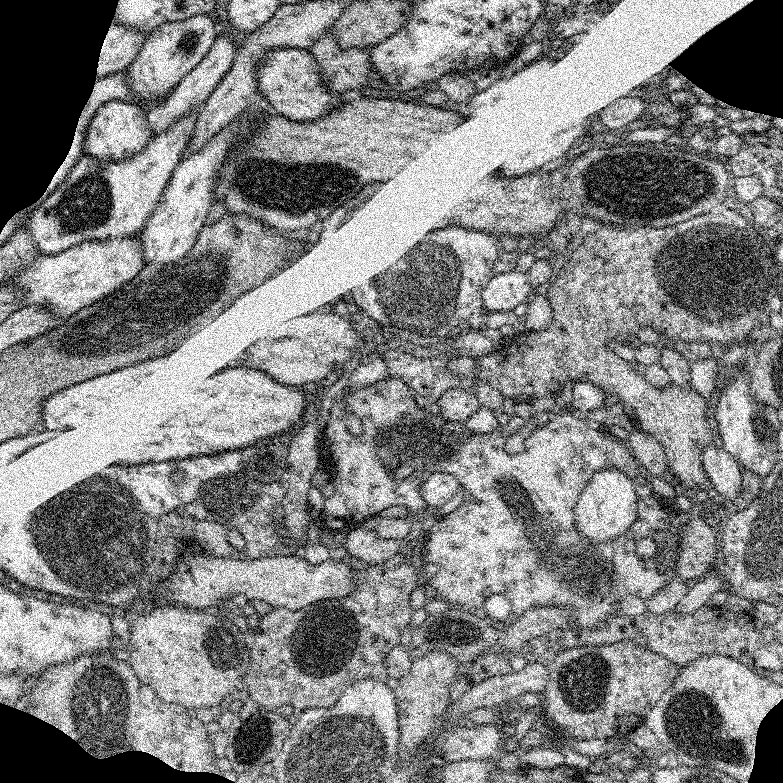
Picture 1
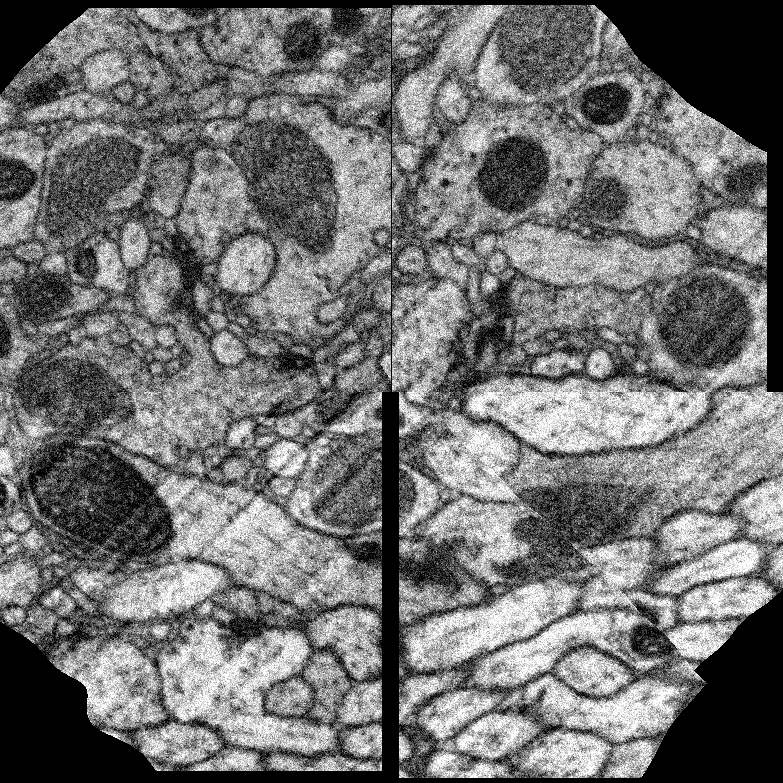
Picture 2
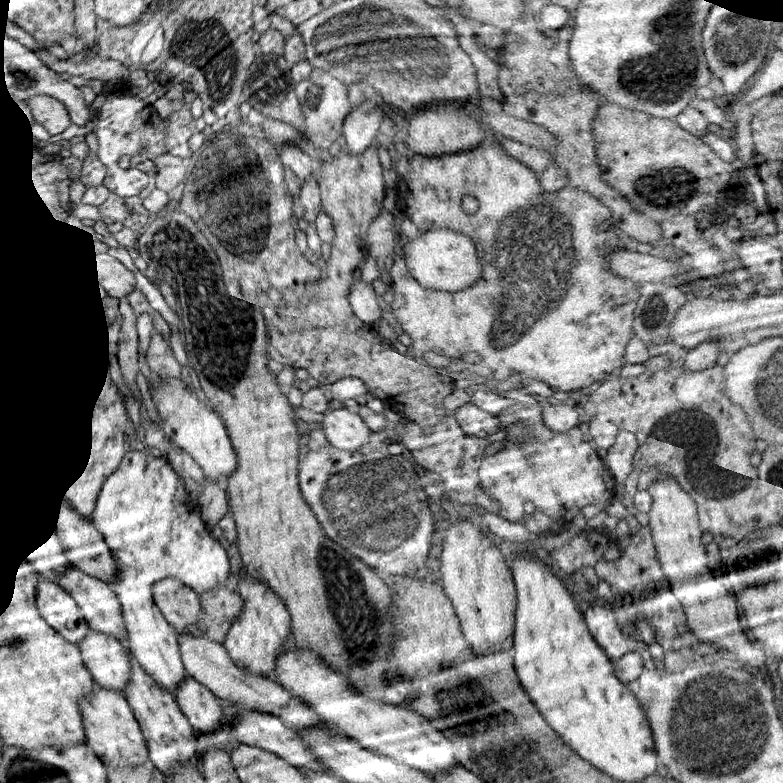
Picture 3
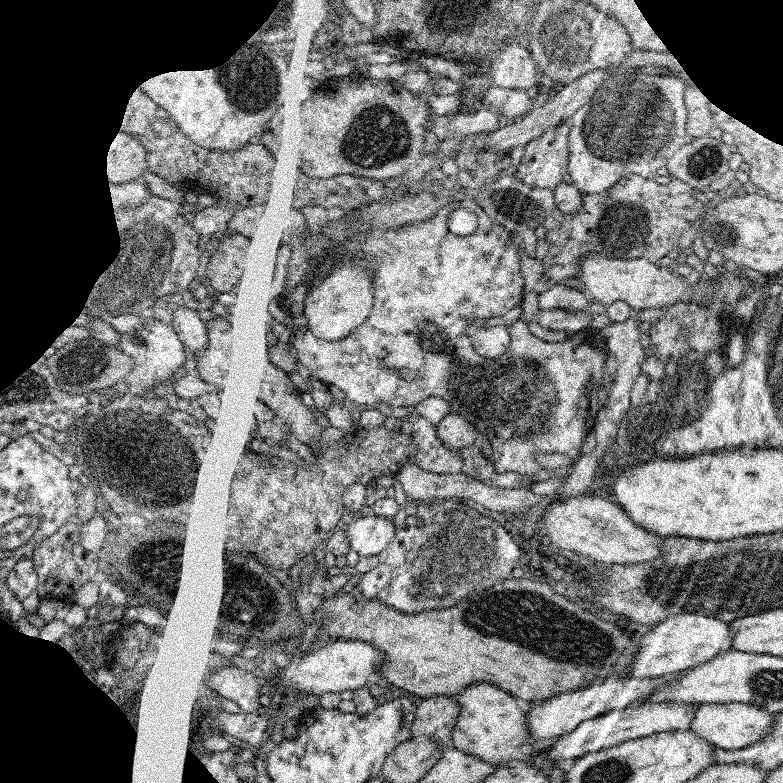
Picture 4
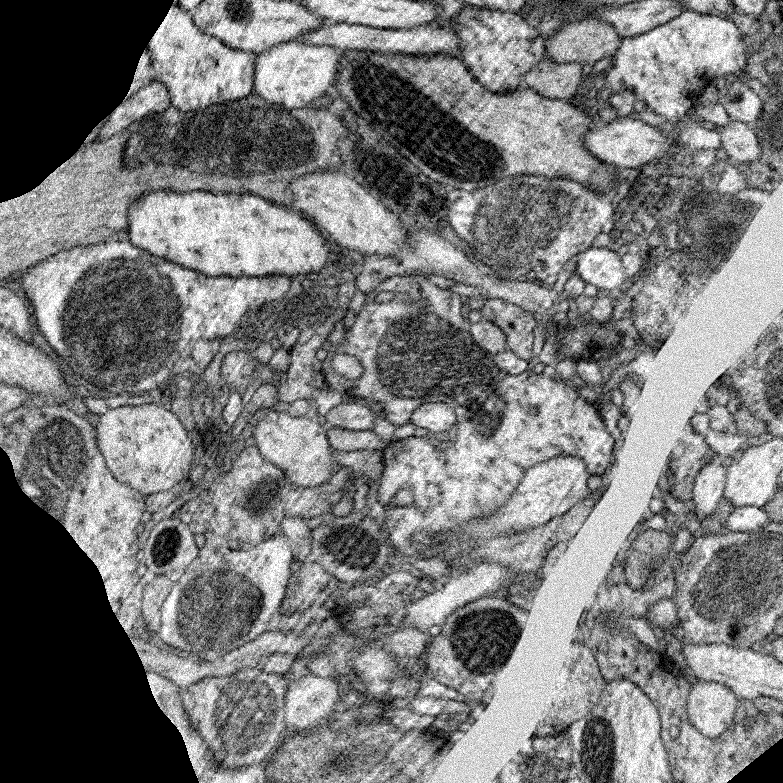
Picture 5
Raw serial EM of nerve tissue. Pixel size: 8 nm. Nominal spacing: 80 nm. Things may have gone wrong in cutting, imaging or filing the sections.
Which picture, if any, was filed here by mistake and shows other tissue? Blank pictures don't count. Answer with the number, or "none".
none

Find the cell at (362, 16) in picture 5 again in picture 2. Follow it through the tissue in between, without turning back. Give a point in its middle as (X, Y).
(446, 716)

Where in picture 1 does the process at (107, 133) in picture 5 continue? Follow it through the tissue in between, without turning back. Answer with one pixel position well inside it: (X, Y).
(28, 323)

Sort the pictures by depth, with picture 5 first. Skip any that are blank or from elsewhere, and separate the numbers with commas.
5, 4, 1, 3, 2

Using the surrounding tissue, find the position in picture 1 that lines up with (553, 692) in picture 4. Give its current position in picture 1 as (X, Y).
(240, 121)

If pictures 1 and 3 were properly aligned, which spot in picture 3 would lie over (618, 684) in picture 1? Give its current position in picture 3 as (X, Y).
(648, 160)

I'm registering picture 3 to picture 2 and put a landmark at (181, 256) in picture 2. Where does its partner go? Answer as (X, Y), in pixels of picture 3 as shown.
(393, 182)

